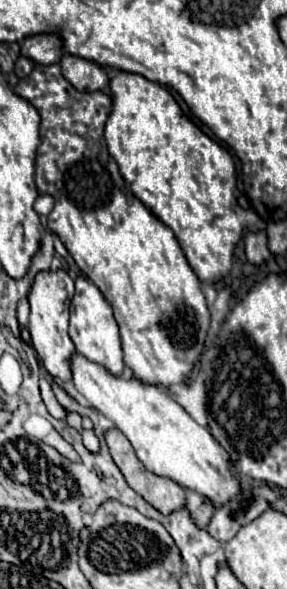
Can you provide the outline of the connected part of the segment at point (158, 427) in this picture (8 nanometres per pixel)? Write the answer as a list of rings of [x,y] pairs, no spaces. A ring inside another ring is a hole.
[[[73,353],[69,357],[71,377],[77,393],[81,393],[97,411],[105,413],[115,427],[129,439],[139,461],[155,475],[169,477],[181,487],[193,489],[207,497],[215,507],[227,503],[239,493],[239,481],[229,471],[229,455],[213,439],[209,429],[197,425],[189,413],[157,385],[143,383],[141,379],[125,379],[109,373],[103,365]]]

